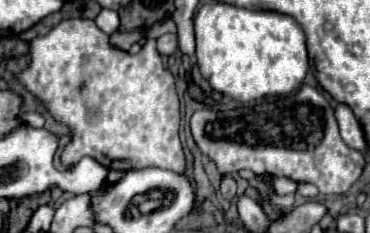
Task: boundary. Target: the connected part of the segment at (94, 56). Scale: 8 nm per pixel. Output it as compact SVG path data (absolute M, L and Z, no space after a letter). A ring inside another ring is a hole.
M68 18L54 26L46 36L38 36L30 42L32 62L18 78L44 100L52 116L74 130L72 142L62 152L62 164L74 166L80 158L92 156L108 170L134 170L158 166L174 172L184 172L184 152L178 138L180 128L180 102L172 72L164 66L162 56L156 50L156 40L148 38L138 54L128 54L112 48L108 34L104 34L94 20Z

